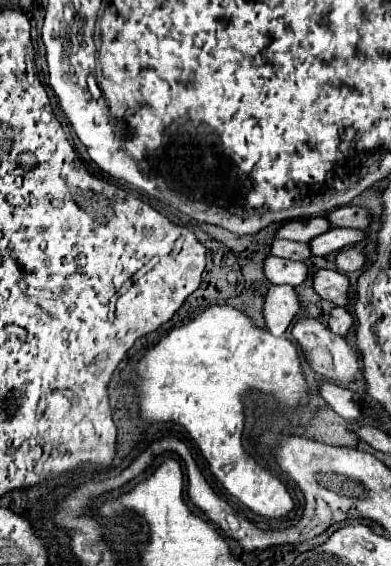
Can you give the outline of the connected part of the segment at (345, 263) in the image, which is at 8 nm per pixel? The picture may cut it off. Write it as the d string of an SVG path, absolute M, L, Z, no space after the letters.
M354 247L350 249L342 249L336 253L336 259L334 259L334 265L340 273L348 273L348 271L356 271L360 269L362 265L366 263L364 255L360 251L356 251Z

